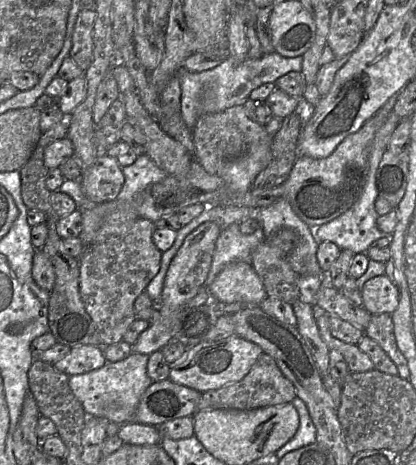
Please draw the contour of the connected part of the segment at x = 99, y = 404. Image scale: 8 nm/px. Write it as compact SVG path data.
M132 352L125 359L115 362L106 362L101 368L96 370L69 376L69 387L75 397L82 404L87 415L89 417L94 416L106 418L110 422L107 428L107 437L117 434L119 426L123 423L133 421L138 403L142 395L153 383L147 373L148 360L149 355Z

